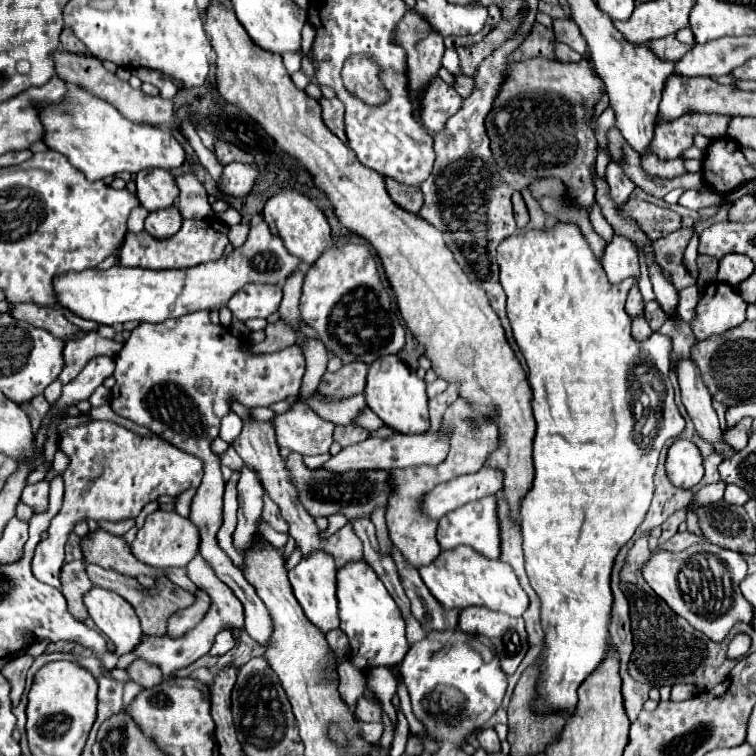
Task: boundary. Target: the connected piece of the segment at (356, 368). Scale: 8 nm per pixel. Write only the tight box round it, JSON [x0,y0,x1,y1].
[318,362,368,398]

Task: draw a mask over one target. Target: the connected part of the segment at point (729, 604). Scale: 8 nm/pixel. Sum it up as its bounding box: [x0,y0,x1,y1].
[642,540,752,642]

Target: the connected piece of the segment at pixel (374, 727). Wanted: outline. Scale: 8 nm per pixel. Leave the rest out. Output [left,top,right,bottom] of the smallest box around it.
[360,722,384,744]

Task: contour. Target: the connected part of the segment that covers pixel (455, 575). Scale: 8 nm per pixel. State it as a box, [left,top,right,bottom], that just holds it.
[420,546,528,616]

